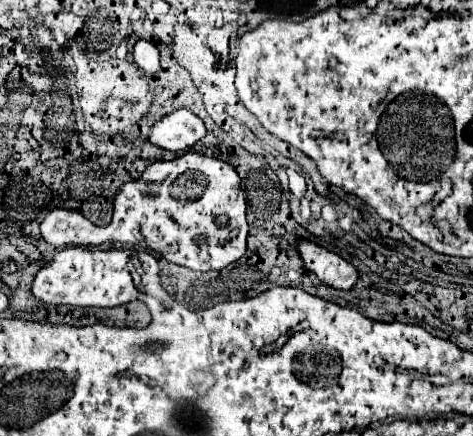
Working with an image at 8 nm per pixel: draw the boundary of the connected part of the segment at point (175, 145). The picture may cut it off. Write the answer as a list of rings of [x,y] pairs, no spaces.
[[[175,109],[153,123],[147,139],[161,149],[180,153],[191,149],[205,133],[205,125],[197,115],[189,109]]]

